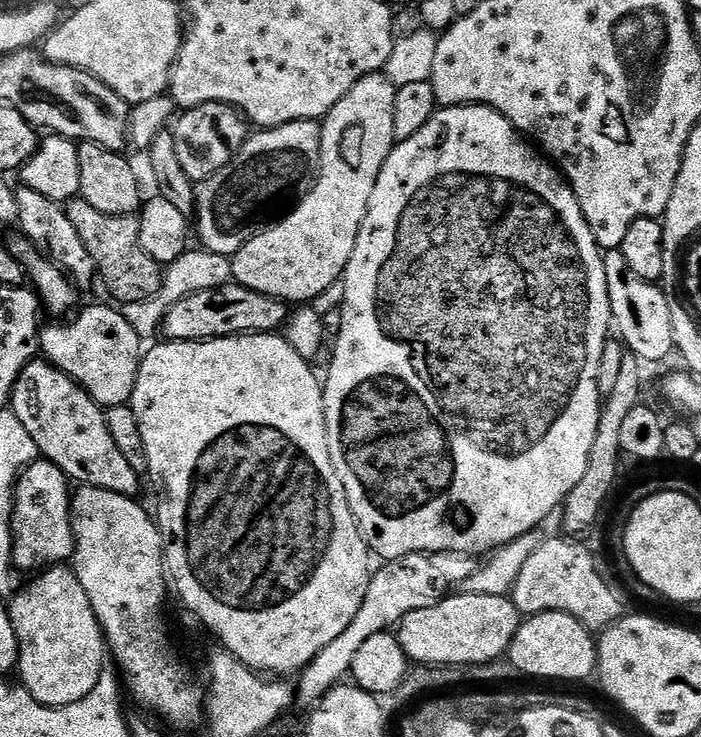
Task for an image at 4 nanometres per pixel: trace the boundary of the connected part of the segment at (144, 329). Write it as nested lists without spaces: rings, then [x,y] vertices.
[[[190,248],[167,265],[164,273],[164,284],[159,288],[158,293],[140,302],[125,304],[122,308],[124,317],[142,340],[148,340],[161,329],[166,314],[182,298],[205,292],[207,289],[216,289],[221,285],[231,283],[234,278],[232,261],[229,257],[208,252],[203,248],[197,248],[197,250]]]

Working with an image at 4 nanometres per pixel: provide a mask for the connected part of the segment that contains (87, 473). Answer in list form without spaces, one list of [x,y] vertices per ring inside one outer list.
[[[43,358],[32,360],[22,370],[18,382],[12,387],[12,399],[10,410],[30,430],[30,438],[34,438],[37,453],[43,459],[54,462],[68,476],[68,479],[80,486],[90,488],[101,488],[110,490],[114,494],[135,497],[136,491],[140,488],[141,473],[126,462],[126,454],[118,450],[118,445],[114,443],[114,437],[110,434],[108,417],[105,409],[97,404],[95,398],[82,387],[77,380],[72,380],[61,368],[54,364],[49,364]]]

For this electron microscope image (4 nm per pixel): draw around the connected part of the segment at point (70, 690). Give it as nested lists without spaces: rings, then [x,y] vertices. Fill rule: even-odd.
[[[46,567],[31,578],[33,580],[25,588],[23,585],[10,600],[12,625],[20,647],[19,683],[39,704],[59,706],[84,700],[86,694],[94,690],[101,672],[106,668],[106,641],[103,632],[100,631],[98,618],[90,606],[90,598],[86,598],[86,590],[82,590],[82,582],[78,582],[71,567]]]

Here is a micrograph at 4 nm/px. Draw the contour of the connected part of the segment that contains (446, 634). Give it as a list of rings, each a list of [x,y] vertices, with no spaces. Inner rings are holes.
[[[464,592],[449,595],[448,599],[430,606],[426,610],[414,610],[398,626],[398,639],[404,647],[409,661],[420,666],[434,664],[489,664],[491,660],[501,659],[512,644],[514,634],[522,623],[522,613],[508,596],[487,596]]]

